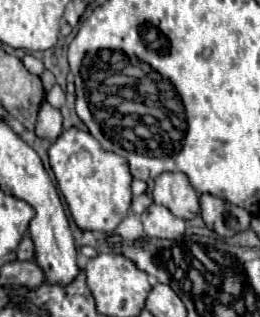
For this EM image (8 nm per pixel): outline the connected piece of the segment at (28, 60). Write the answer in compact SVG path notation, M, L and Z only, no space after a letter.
M25 55L21 61L23 61L23 65L27 67L27 71L31 71L33 75L41 75L43 69L45 69L43 63L41 63L37 57L33 57L33 55Z

